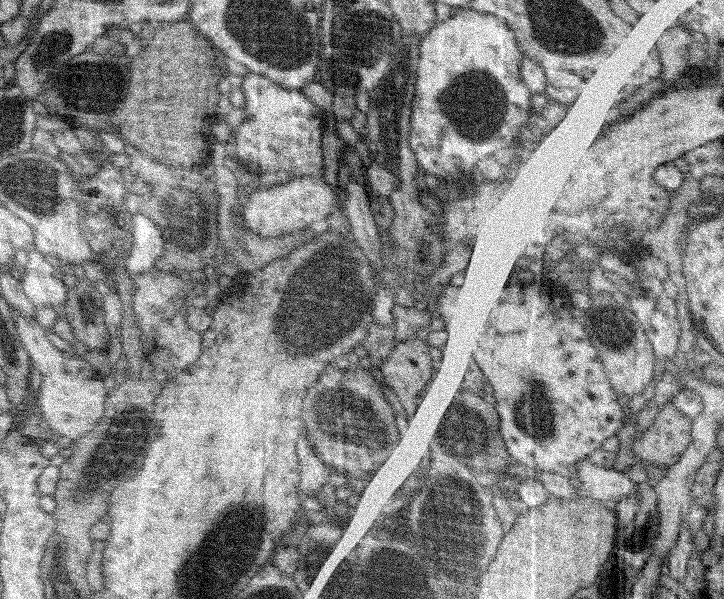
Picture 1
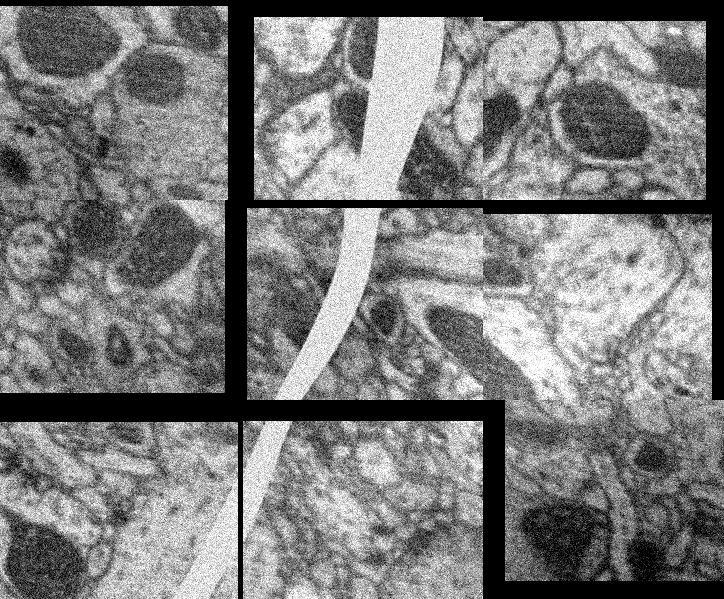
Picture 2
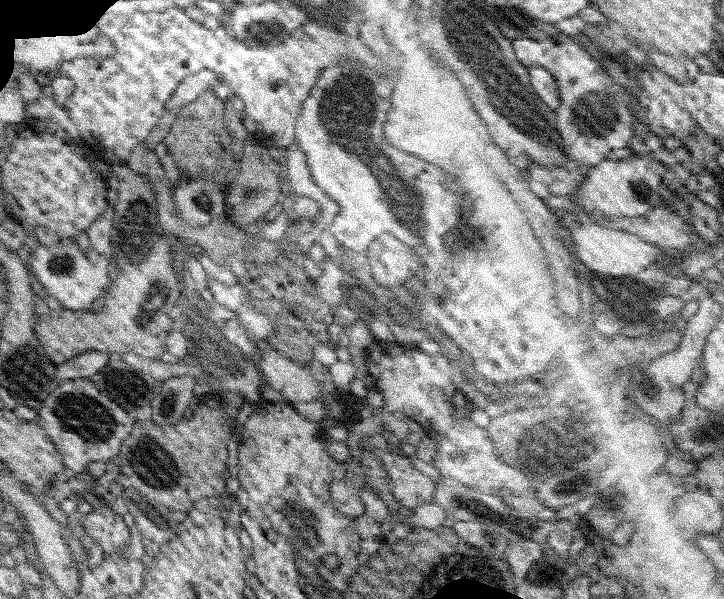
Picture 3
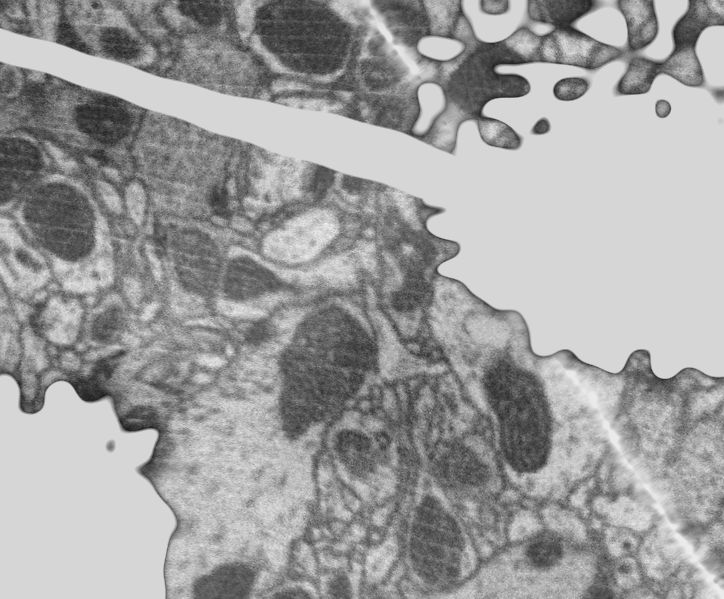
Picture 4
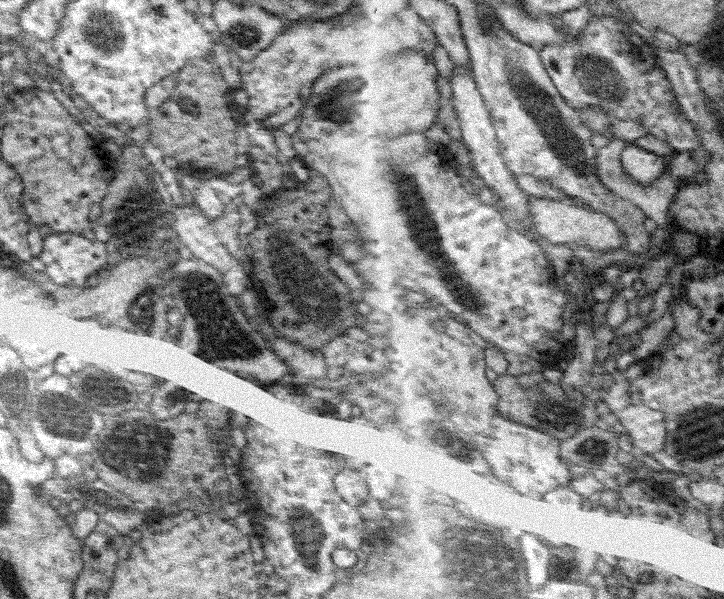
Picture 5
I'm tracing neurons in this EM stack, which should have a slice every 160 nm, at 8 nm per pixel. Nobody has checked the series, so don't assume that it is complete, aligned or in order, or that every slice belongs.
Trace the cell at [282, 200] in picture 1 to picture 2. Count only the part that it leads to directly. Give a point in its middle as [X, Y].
[340, 180]

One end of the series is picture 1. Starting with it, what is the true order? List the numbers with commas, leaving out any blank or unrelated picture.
1, 4, 2, 5, 3

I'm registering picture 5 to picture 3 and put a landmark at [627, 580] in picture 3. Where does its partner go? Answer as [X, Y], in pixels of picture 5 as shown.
[626, 582]

